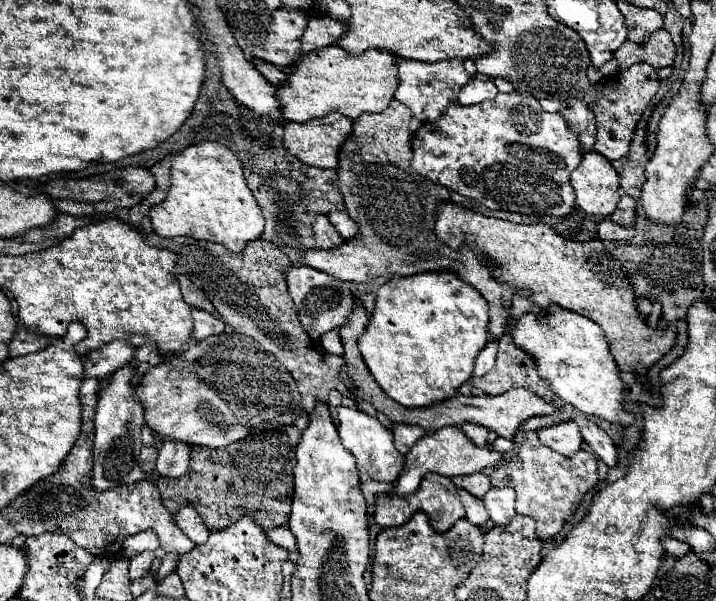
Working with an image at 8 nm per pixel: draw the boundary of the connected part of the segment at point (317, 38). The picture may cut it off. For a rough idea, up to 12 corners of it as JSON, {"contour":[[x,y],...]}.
{"contour":[[313,17],[301,37],[301,55],[335,45],[349,29]]}

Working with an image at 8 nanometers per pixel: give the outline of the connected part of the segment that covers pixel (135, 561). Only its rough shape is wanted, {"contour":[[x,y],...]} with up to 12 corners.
{"contour":[[143,551],[129,559],[129,579],[149,573],[153,551]]}

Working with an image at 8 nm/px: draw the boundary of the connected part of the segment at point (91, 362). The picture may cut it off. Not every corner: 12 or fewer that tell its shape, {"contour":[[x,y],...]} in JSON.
{"contour":[[111,341],[85,357],[85,377],[107,379],[135,357],[129,341]]}

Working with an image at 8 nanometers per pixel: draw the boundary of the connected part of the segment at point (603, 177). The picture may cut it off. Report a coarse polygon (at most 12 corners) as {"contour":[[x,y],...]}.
{"contour":[[601,153],[571,173],[577,205],[607,217],[621,199],[619,175]]}

